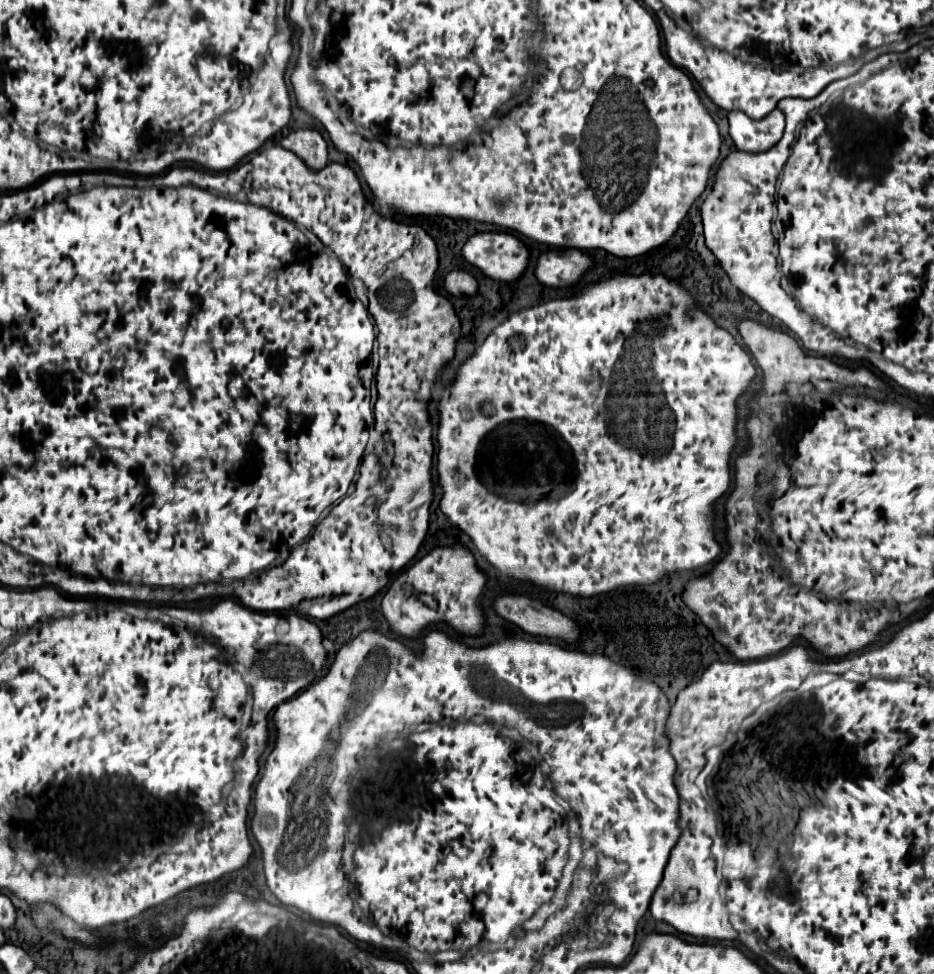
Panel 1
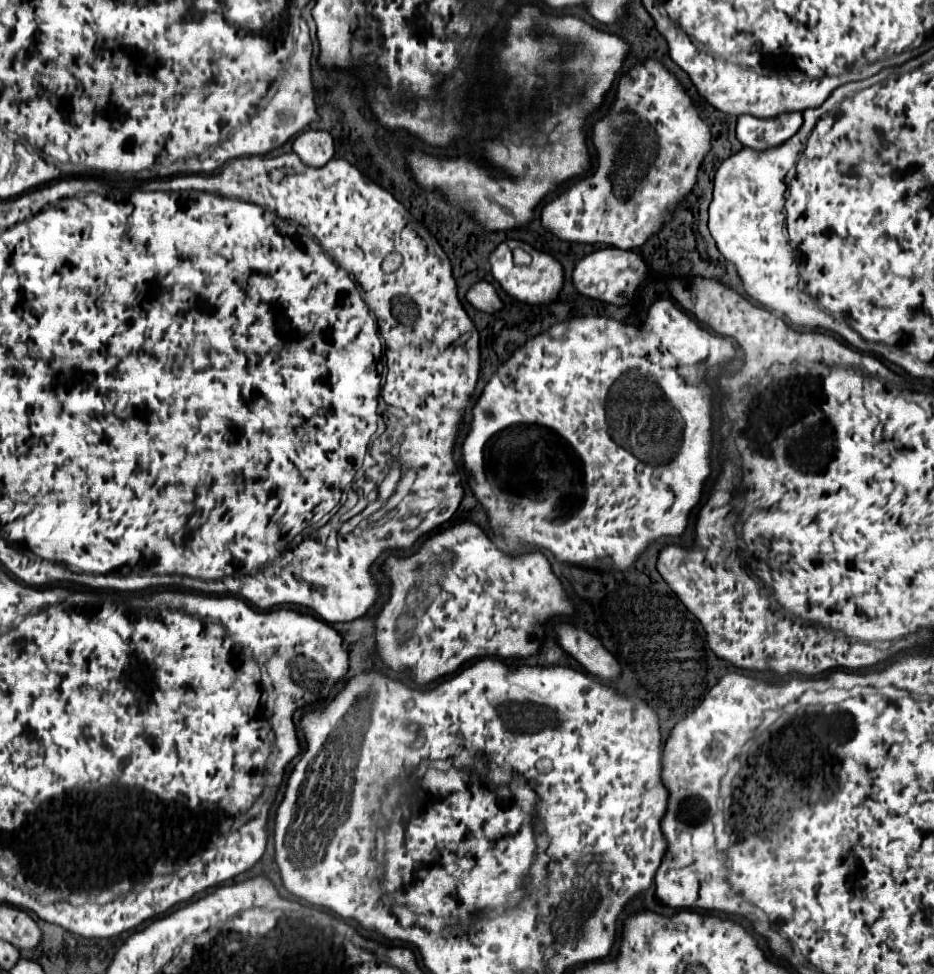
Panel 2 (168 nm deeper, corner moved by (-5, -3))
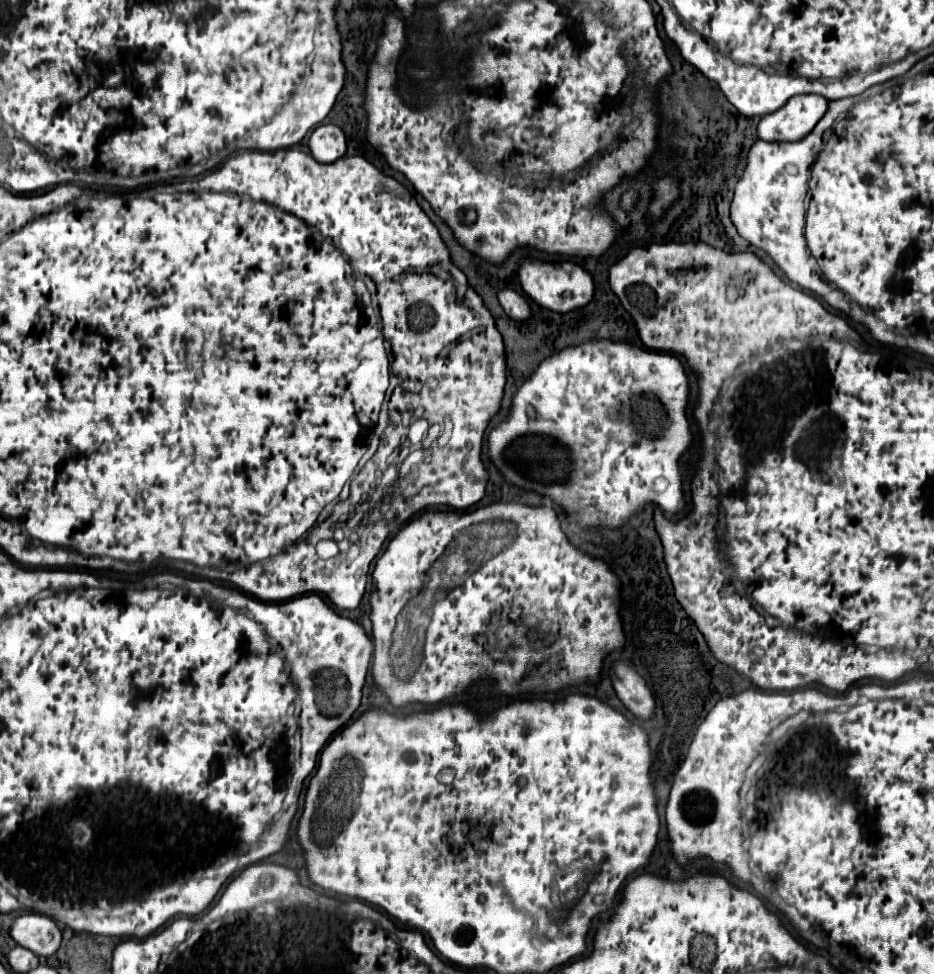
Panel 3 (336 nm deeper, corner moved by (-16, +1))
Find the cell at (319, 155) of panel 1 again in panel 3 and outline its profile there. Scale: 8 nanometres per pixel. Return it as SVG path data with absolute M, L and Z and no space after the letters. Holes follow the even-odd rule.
M318 125L308 139L308 147L316 161L334 163L346 153L344 131L338 125Z

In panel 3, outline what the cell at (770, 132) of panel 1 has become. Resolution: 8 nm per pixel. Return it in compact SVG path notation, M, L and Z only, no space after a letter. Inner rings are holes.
M796 95L776 113L762 117L758 137L764 141L800 141L824 117L828 103L820 95Z

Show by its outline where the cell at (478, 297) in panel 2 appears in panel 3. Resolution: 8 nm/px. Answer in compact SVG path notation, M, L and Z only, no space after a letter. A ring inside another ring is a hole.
M502 289L498 293L498 301L502 305L502 309L506 311L506 315L510 319L516 319L516 321L524 321L528 319L530 315L530 305L526 303L526 299L522 295L518 295L516 291L512 289Z

